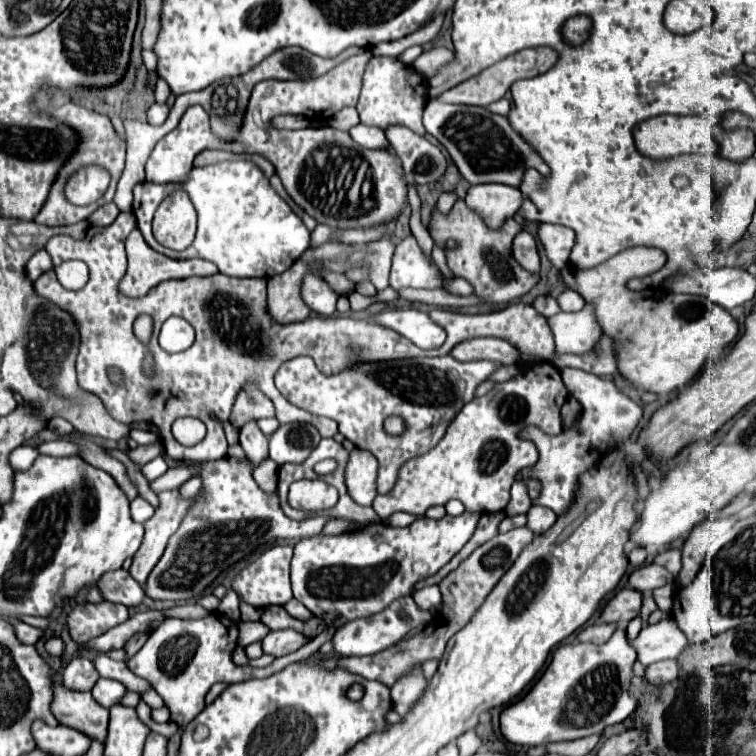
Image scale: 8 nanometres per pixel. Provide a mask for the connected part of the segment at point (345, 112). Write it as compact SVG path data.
M346 107L346 109L342 109L342 111L338 111L334 117L332 117L332 127L334 129L342 129L342 131L348 131L350 127L354 127L354 125L358 125L360 121L358 121L358 113L356 113L356 109L354 107Z

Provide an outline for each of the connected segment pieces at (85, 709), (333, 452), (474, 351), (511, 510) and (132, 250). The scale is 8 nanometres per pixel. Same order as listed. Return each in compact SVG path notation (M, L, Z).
M52 673L52 713L58 723L80 729L92 739L104 741L108 729L108 709L98 705L90 691L64 687L58 673Z
M322 439L320 445L314 449L314 453L310 453L310 457L304 461L304 465L316 465L318 461L330 457L338 461L338 467L348 465L348 451L334 439Z
M476 337L476 339L468 339L458 343L452 353L452 357L456 357L458 361L474 361L474 359L490 359L490 361L498 361L502 365L512 365L518 361L520 351L504 341L504 339L494 339L494 337Z
M518 479L514 485L512 485L512 499L506 507L506 515L520 515L520 513L526 513L530 509L530 497L526 493L526 479Z
M134 229L128 239L126 239L126 251L128 251L128 273L122 279L122 293L128 297L144 297L152 287L156 287L158 283L166 281L166 279L186 279L192 276L210 276L218 273L218 268L210 261L204 259L184 259L184 261L176 261L170 259L166 255L156 253L154 249L150 249L144 243L142 233L138 233L138 229Z

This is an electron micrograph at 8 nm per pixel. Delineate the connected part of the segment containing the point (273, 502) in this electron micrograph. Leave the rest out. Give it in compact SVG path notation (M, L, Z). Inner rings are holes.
M230 457L202 463L202 495L170 539L164 557L150 573L146 581L148 597L160 601L188 601L200 597L228 565L250 555L258 545L270 543L272 539L300 539L322 531L328 517L314 515L304 521L286 517L278 493L268 495L258 487L252 475L254 468L250 461L240 463Z

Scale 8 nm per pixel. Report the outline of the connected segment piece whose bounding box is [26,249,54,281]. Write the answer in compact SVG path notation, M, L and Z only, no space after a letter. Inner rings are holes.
M40 249L40 251L34 253L32 259L28 261L26 273L28 273L28 277L34 281L34 279L38 279L42 273L46 273L46 271L52 269L52 267L54 267L54 265L52 265L50 255L46 255L46 249Z

